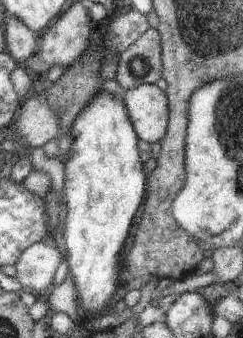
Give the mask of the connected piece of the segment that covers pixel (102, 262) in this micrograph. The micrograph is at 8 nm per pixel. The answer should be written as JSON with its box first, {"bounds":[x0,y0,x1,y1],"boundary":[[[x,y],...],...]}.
{"bounds":[62,90,146,317],"boundary":[[[100,90],[87,102],[71,124],[71,145],[65,165],[63,198],[67,206],[65,224],[62,226],[66,244],[65,259],[73,276],[78,302],[82,314],[98,317],[100,311],[110,302],[113,294],[120,291],[122,281],[119,273],[121,250],[134,214],[142,206],[146,194],[146,173],[138,155],[138,135],[130,122],[126,107],[121,99],[108,91]]]}

